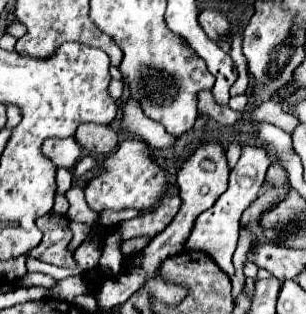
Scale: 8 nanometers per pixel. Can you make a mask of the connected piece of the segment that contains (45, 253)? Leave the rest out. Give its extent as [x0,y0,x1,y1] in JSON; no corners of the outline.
[29,212,75,266]

